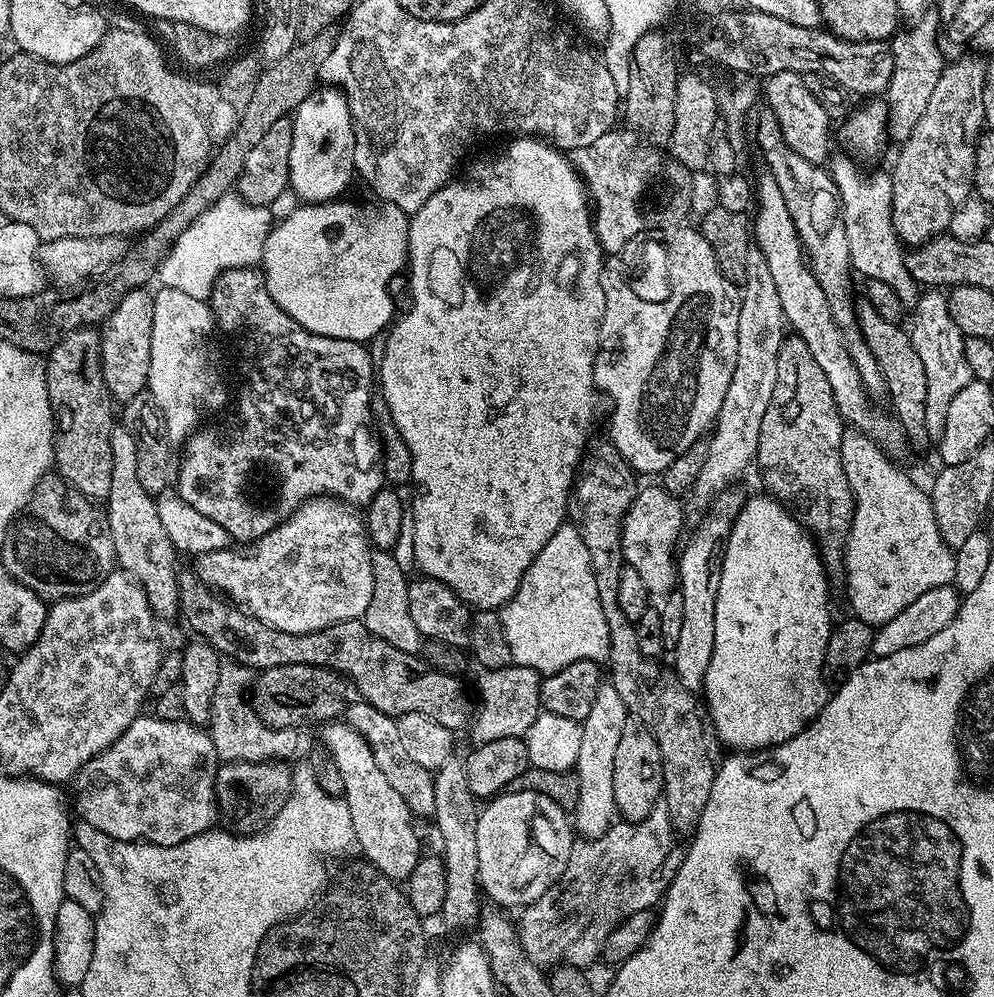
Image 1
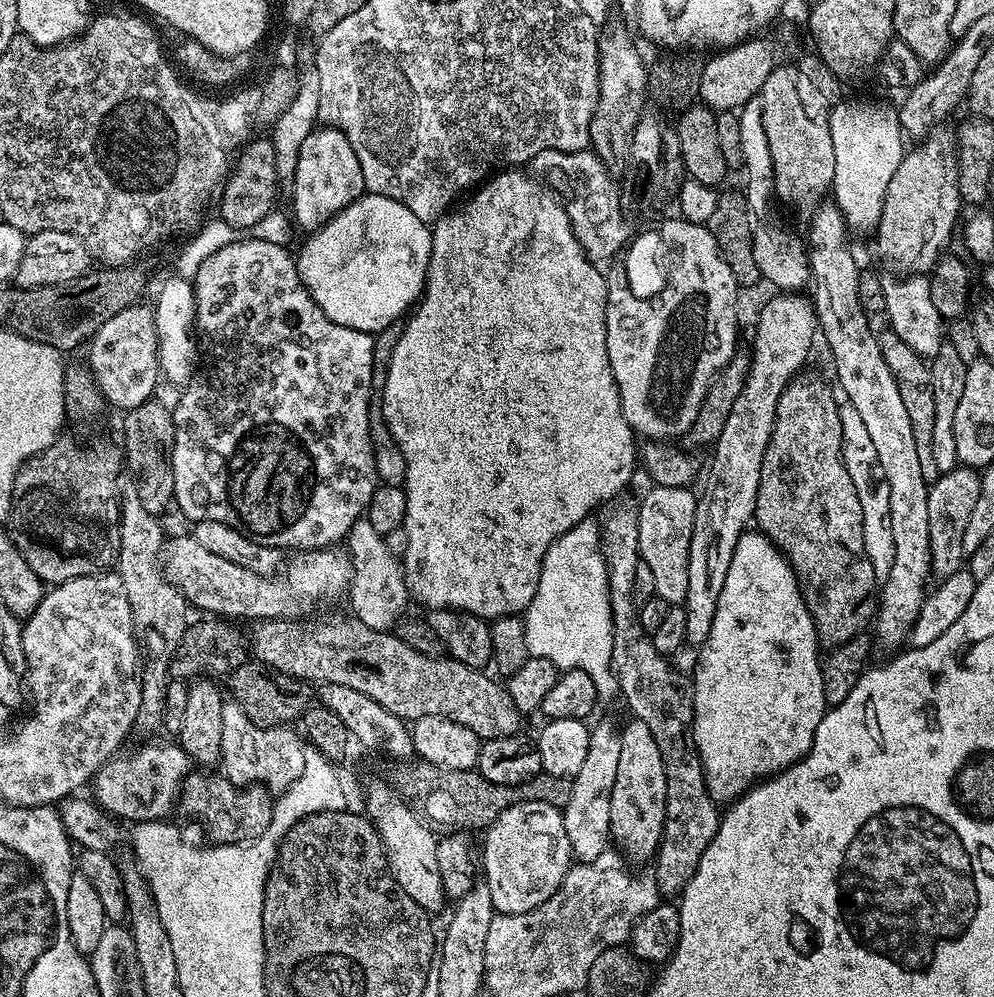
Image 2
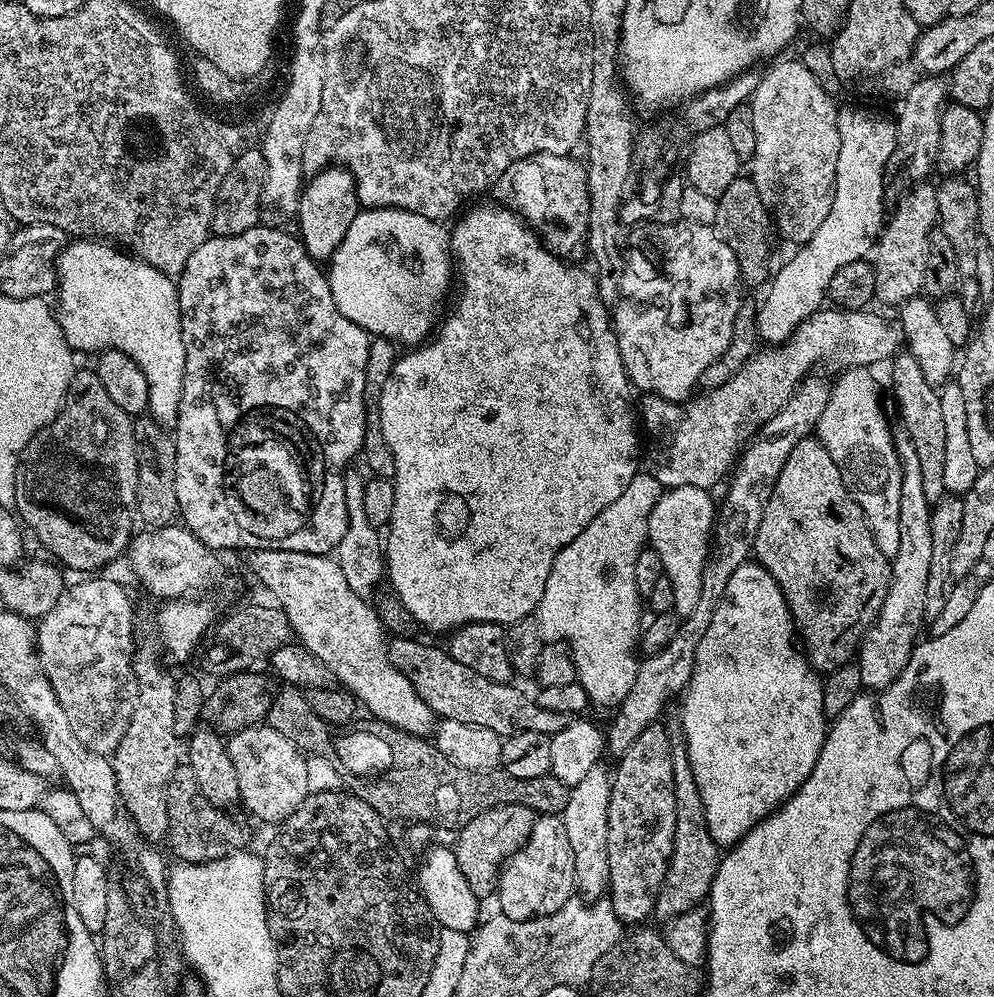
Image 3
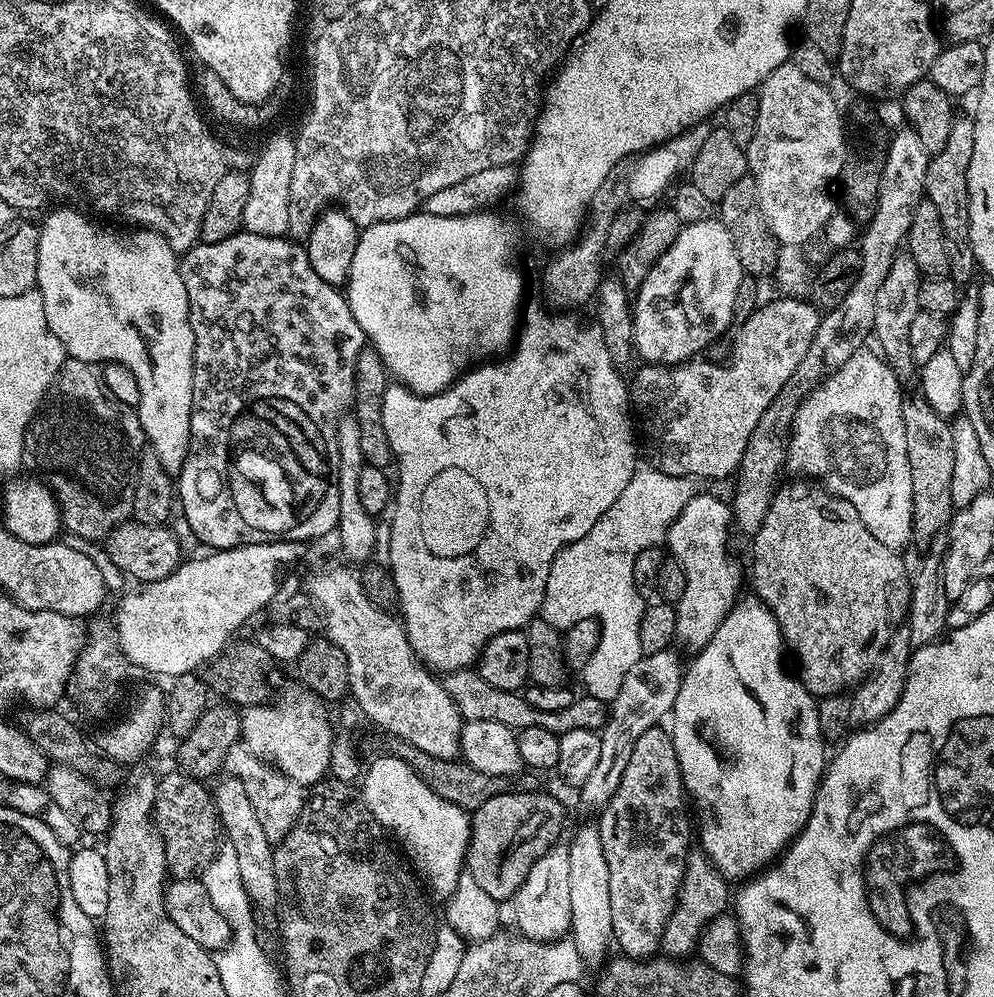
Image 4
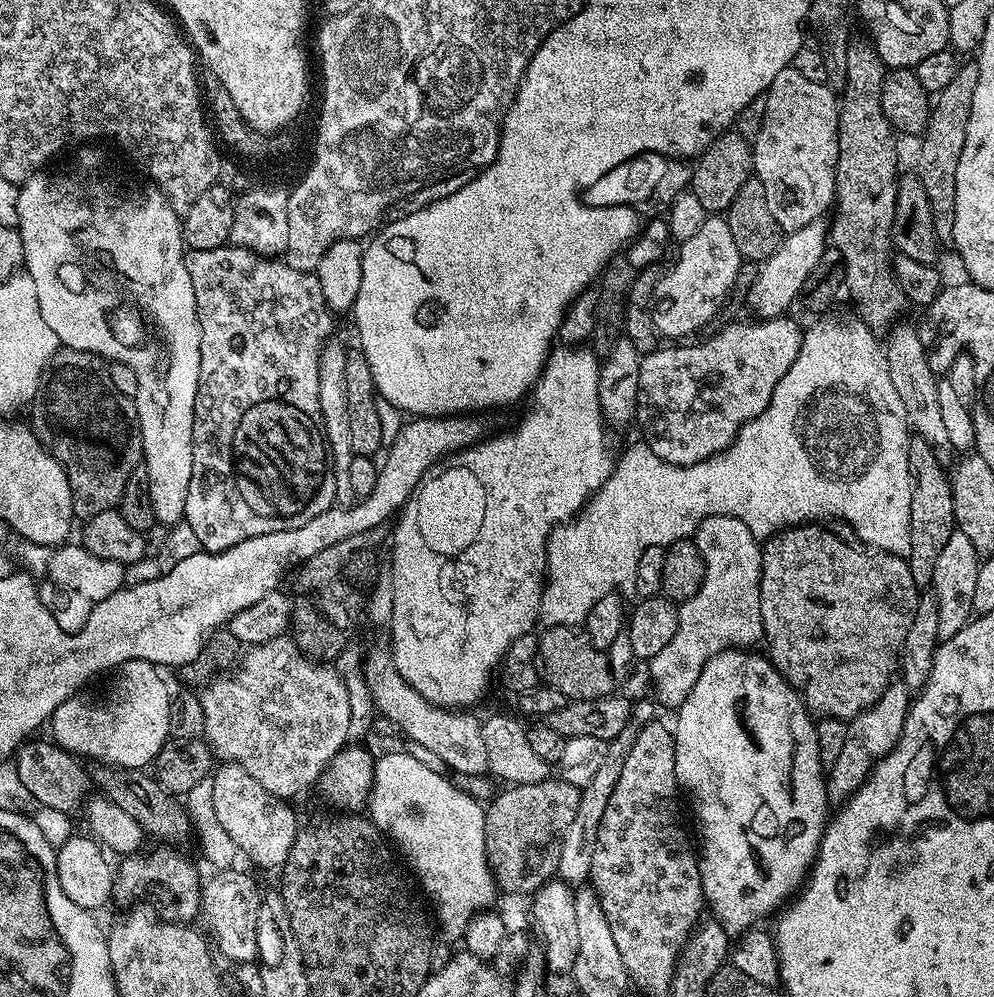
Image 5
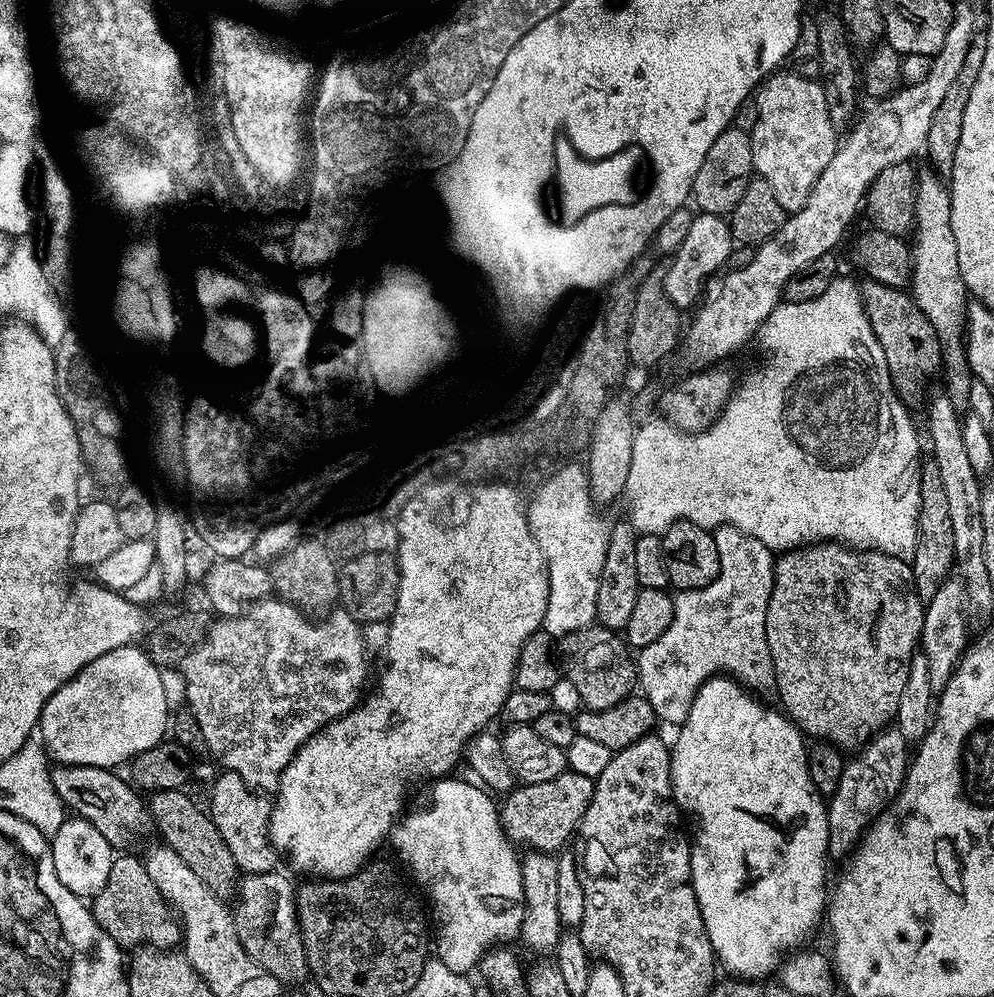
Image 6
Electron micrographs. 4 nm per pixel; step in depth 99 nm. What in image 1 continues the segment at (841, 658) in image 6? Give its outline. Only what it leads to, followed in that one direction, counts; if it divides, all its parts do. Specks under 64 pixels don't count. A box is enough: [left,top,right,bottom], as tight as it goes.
[755,334,856,570]

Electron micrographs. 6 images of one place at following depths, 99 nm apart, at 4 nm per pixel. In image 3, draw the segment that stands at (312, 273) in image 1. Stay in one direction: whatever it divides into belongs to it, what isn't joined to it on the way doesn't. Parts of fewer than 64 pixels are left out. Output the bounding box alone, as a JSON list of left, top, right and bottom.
[326,208,454,346]

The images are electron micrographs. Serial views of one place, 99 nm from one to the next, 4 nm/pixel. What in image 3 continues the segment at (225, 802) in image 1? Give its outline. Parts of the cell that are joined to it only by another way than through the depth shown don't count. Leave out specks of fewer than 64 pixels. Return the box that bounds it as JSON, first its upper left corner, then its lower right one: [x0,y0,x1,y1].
[166,762,248,864]

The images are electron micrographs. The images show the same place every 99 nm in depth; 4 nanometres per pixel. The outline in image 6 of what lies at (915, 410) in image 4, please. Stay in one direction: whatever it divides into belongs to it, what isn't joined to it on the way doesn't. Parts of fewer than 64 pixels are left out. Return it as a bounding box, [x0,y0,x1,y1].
[910,458,954,602]

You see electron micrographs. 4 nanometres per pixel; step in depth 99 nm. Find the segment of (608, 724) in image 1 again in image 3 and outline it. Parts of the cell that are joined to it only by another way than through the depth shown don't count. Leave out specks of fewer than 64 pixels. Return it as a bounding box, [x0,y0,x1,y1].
[562,766,612,898]

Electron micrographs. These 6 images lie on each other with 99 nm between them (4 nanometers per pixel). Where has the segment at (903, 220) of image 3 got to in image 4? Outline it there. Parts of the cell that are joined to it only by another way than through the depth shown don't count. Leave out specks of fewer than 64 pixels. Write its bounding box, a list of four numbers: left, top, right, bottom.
[874,254,922,381]

